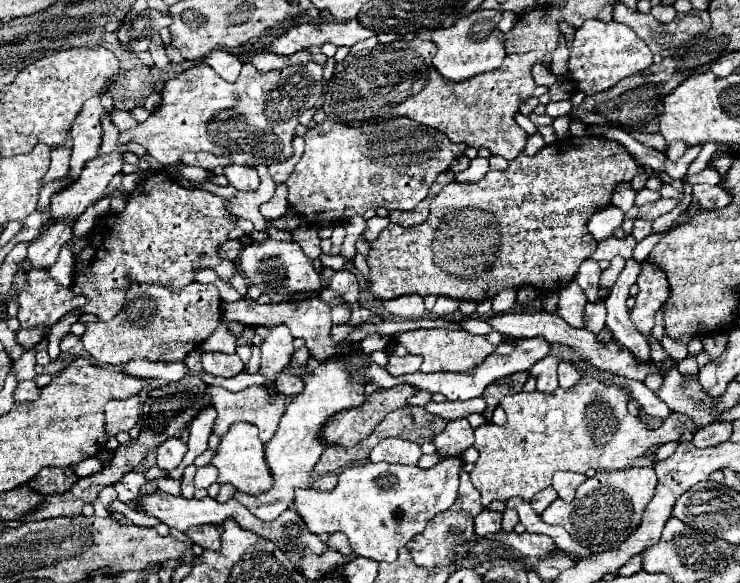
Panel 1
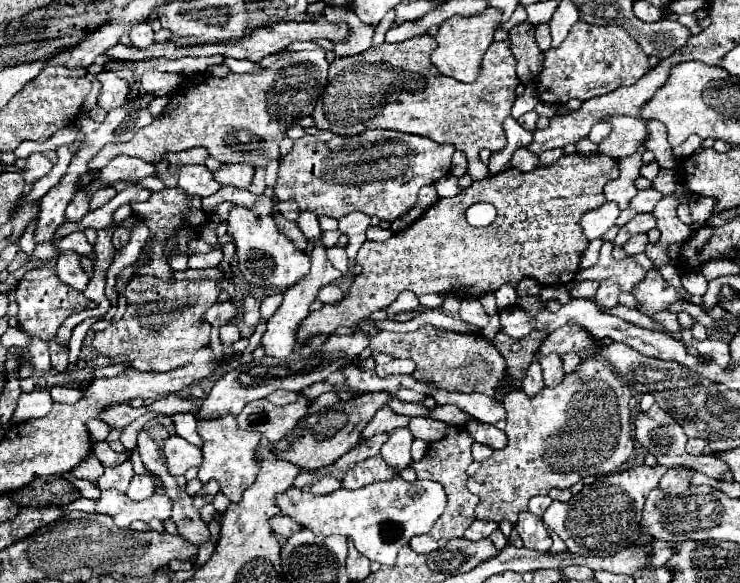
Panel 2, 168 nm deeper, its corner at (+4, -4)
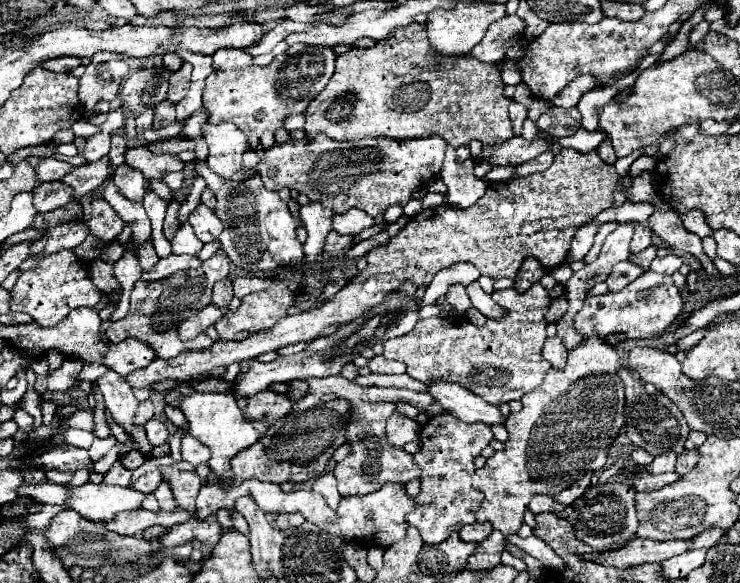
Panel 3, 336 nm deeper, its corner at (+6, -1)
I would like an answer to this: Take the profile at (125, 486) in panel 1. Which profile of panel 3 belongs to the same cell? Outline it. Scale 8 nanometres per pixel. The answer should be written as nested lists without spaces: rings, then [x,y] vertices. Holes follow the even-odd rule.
[[[159,471],[145,473],[145,475],[141,475],[141,477],[137,479],[137,483],[133,485],[133,489],[141,491],[141,493],[153,493],[153,491],[159,487],[161,479],[163,479],[163,477],[161,477],[161,473],[159,473]]]

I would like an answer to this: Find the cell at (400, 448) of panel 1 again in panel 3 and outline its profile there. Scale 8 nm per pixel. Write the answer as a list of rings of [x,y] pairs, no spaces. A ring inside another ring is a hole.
[[[397,411],[387,421],[387,439],[395,447],[403,447],[409,441],[417,441],[419,431],[421,431],[421,425],[415,419],[409,419]]]

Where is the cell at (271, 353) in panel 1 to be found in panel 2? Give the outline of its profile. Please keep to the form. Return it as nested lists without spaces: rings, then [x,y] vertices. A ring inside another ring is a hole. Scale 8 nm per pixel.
[[[317,242],[315,248],[313,248],[313,252],[311,252],[311,264],[313,264],[311,274],[309,274],[307,278],[303,278],[301,282],[297,282],[295,286],[291,286],[291,288],[287,288],[287,290],[283,292],[283,302],[281,302],[281,306],[279,306],[277,312],[267,320],[267,330],[265,330],[265,334],[261,336],[261,342],[259,342],[259,346],[265,350],[267,356],[273,356],[273,358],[287,358],[287,356],[293,352],[293,346],[295,346],[295,342],[297,342],[297,330],[299,330],[303,318],[307,318],[307,314],[311,312],[311,310],[309,310],[311,302],[317,298],[317,294],[319,294],[319,290],[321,290],[323,286],[335,282],[335,280],[341,276],[341,272],[339,272],[337,268],[333,268],[333,264],[327,260],[327,256],[325,256],[325,246],[323,246],[321,242]]]

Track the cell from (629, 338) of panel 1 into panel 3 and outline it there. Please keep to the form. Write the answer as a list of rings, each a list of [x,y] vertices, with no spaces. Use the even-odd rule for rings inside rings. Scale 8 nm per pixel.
[[[653,243],[653,245],[649,245],[645,251],[641,251],[641,253],[637,253],[637,255],[631,255],[629,261],[637,263],[637,265],[643,267],[643,269],[649,269],[649,265],[651,265],[651,261],[653,261],[655,257],[657,257],[657,245]]]

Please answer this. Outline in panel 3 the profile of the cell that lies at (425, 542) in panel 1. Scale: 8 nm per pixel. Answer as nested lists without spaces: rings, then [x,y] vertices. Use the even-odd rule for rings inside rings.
[[[449,413],[431,417],[419,435],[421,449],[413,455],[423,469],[421,491],[417,493],[417,509],[409,513],[407,523],[421,531],[425,543],[441,543],[451,533],[457,533],[463,525],[475,523],[475,511],[481,505],[481,491],[473,489],[471,475],[475,473],[475,457],[493,439],[491,427],[485,423],[463,423]]]

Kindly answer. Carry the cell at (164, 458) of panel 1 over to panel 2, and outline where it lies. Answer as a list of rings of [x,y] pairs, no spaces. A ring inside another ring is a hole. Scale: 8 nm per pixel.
[[[169,436],[163,442],[163,456],[169,468],[169,474],[185,474],[191,466],[201,464],[201,448],[189,444],[181,436]]]

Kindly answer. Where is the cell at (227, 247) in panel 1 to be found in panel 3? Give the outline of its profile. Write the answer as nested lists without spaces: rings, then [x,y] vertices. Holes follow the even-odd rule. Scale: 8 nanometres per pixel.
[[[169,255],[165,259],[159,259],[159,263],[153,267],[153,271],[141,273],[139,281],[145,281],[145,283],[161,281],[181,269],[197,269],[197,267],[201,267],[201,261],[193,255]]]

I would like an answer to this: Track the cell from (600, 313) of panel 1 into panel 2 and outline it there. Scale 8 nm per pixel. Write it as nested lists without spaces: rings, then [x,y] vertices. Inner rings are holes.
[[[603,280],[595,298],[593,298],[593,302],[603,310],[611,310],[613,306],[619,304],[619,292],[621,292],[621,288],[617,286],[617,282]]]

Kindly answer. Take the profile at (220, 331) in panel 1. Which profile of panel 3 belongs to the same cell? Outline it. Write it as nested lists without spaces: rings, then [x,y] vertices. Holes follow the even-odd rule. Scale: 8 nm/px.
[[[283,283],[245,295],[237,311],[223,315],[215,323],[219,339],[229,341],[237,331],[259,333],[271,329],[287,315],[287,309],[295,305],[295,297],[297,293],[287,289]]]

